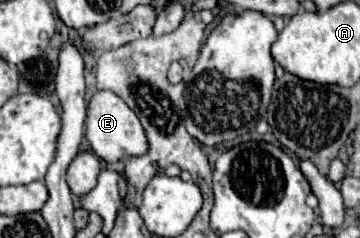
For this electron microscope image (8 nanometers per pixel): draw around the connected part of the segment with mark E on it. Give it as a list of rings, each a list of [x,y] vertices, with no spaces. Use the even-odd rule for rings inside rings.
[[[97,91],[91,97],[85,119],[85,139],[89,141],[91,149],[107,163],[115,163],[131,155],[143,155],[147,151],[147,139],[139,123],[139,117],[113,91]]]

